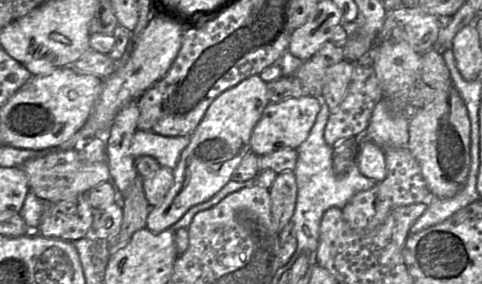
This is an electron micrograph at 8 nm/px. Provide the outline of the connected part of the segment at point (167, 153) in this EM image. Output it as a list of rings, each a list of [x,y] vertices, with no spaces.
[[[137,130],[132,138],[130,152],[134,158],[151,156],[162,167],[174,170],[182,151],[189,145],[190,139],[189,136],[163,136]]]

